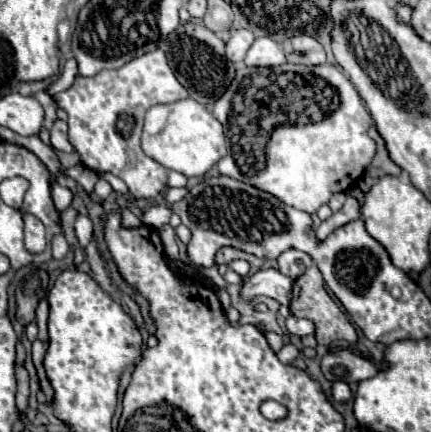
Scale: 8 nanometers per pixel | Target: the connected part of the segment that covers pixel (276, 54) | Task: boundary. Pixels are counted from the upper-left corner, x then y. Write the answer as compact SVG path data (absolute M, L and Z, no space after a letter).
M269 37L255 39L255 43L251 45L251 49L245 55L245 65L249 65L249 67L277 67L283 63L285 63L285 55L283 55L279 43L275 43Z

